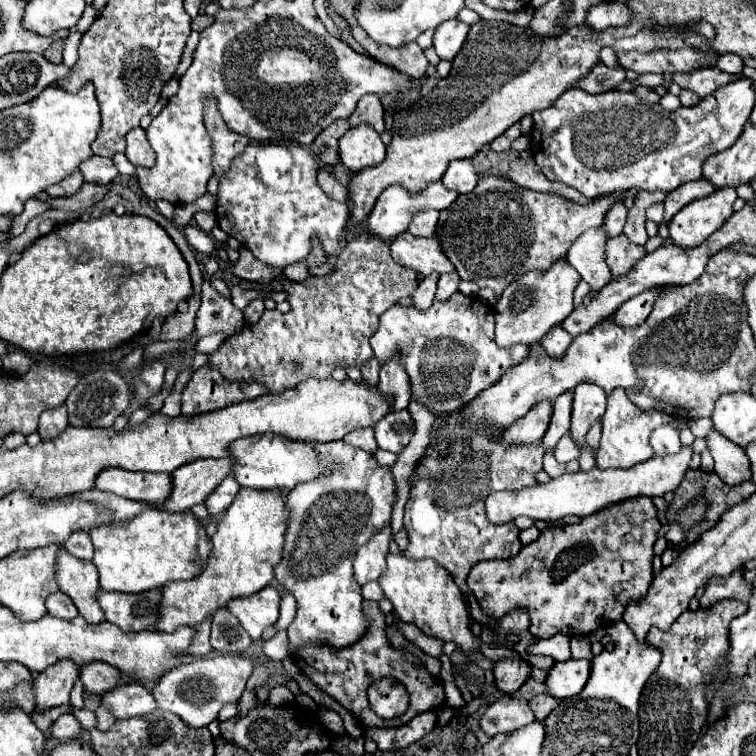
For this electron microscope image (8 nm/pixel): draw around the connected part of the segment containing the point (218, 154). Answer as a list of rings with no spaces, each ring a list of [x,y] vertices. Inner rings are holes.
[[[208,97],[204,101],[204,123],[206,123],[206,129],[212,137],[212,147],[214,147],[214,159],[212,159],[214,175],[208,183],[208,191],[216,193],[220,179],[230,169],[232,159],[246,149],[250,139],[244,135],[236,135],[230,129],[226,129],[226,123],[224,123],[224,119],[216,107],[216,101],[212,97]]]

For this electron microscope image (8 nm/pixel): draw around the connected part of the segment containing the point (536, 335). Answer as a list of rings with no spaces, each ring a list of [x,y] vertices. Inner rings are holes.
[[[558,259],[550,271],[532,271],[516,279],[496,303],[496,343],[510,347],[516,343],[532,345],[540,341],[554,325],[560,325],[574,309],[574,289],[580,283],[580,273],[568,265],[566,259]]]

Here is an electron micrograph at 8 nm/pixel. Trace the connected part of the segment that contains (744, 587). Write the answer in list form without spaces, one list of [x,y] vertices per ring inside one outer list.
[[[744,567],[734,569],[728,577],[712,577],[700,597],[700,607],[710,607],[720,599],[748,601],[752,597],[752,585],[744,579]]]

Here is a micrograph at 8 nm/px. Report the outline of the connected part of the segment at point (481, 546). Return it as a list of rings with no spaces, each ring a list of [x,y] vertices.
[[[438,415],[430,429],[430,443],[426,445],[424,457],[414,465],[410,499],[404,513],[404,529],[408,531],[410,545],[404,551],[404,557],[410,559],[434,559],[438,561],[456,581],[464,593],[470,615],[482,627],[490,627],[494,633],[508,637],[520,635],[528,629],[526,611],[510,611],[500,619],[490,619],[474,599],[474,593],[466,585],[470,569],[484,559],[510,559],[518,555],[522,543],[518,541],[518,527],[514,523],[492,525],[484,515],[484,501],[494,491],[516,491],[530,485],[536,485],[536,473],[542,471],[542,457],[546,453],[544,445],[526,443],[526,445],[504,445],[504,439],[484,439],[480,431],[464,431],[456,425],[456,435],[448,447],[448,453],[442,455],[436,451],[438,439],[446,437],[446,419],[448,415]]]

